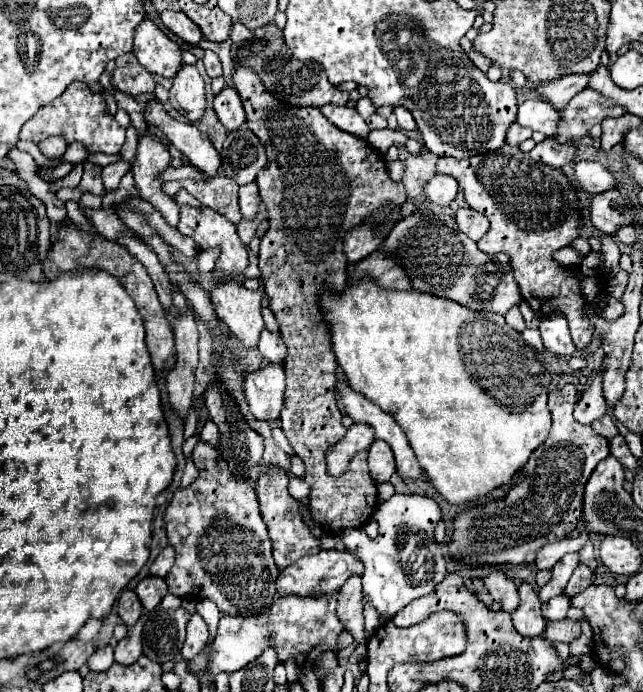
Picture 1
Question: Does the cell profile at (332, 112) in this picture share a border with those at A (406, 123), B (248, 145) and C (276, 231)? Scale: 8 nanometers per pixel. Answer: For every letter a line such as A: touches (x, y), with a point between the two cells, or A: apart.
A: apart
B: apart
C: touches (338, 127)

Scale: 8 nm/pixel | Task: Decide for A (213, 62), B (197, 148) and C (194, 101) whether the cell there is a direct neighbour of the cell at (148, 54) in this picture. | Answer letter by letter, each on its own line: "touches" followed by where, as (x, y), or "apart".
A: apart
B: apart
C: touches (178, 71)

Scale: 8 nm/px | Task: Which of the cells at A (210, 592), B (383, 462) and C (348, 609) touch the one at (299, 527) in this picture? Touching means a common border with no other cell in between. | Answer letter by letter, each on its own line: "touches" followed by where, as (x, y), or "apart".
A: touches (265, 527)
B: apart
C: apart

